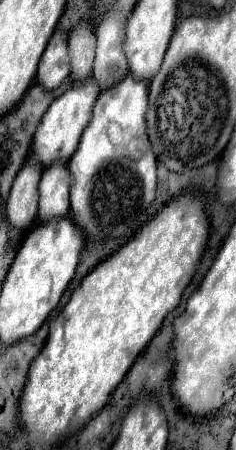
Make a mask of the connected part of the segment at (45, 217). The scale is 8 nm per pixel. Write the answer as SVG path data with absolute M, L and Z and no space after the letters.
M52 165L42 173L40 179L40 209L38 209L38 219L42 223L66 217L70 211L70 199L68 199L68 189L70 189L70 173L66 165Z

